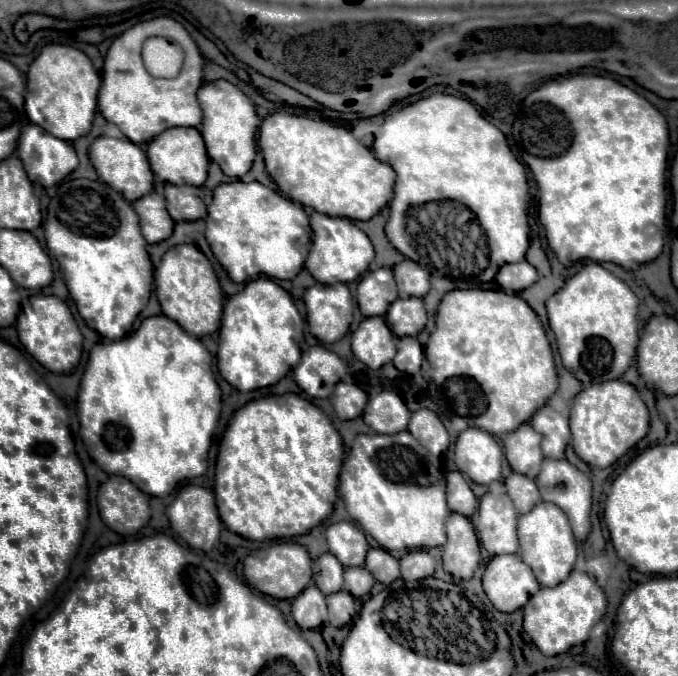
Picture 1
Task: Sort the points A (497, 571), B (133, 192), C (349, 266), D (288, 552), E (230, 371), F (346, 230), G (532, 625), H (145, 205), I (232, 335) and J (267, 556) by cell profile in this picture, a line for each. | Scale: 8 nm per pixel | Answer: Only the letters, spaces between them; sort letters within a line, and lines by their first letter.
A
B
C F
D J
E I
G
H

